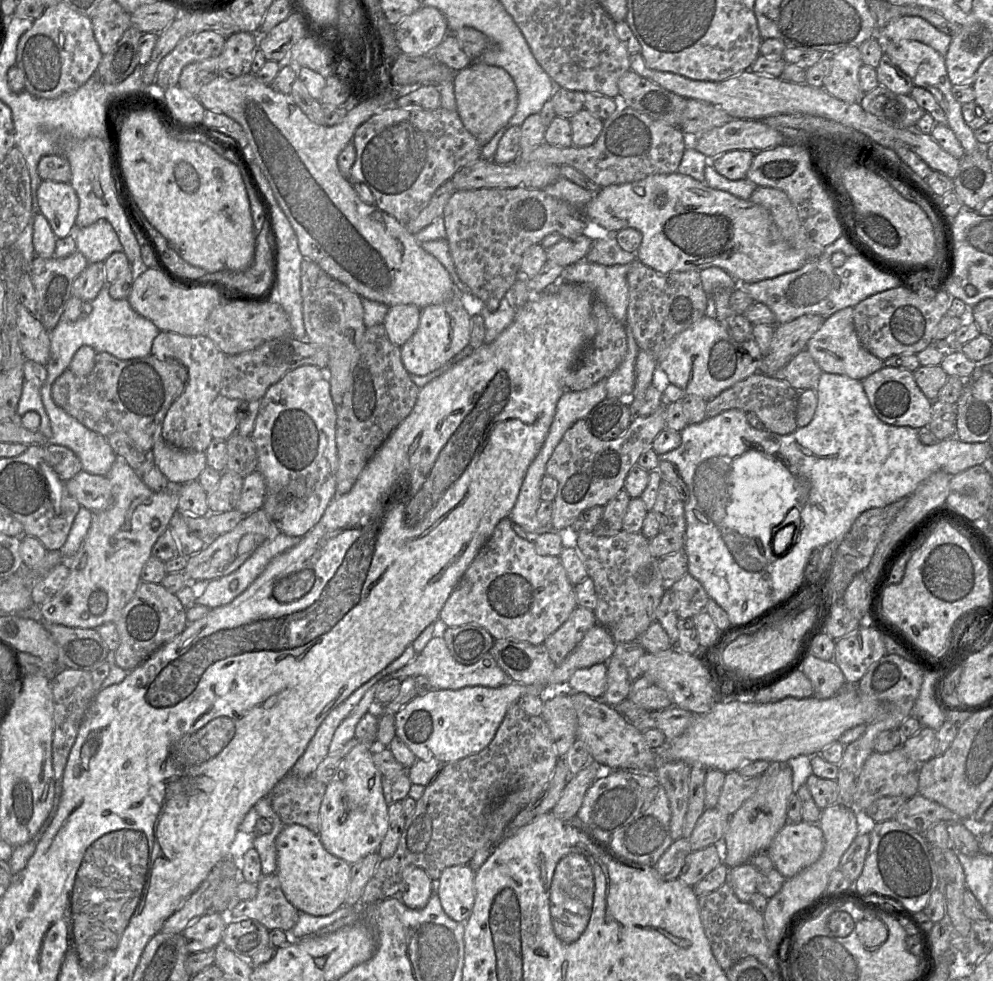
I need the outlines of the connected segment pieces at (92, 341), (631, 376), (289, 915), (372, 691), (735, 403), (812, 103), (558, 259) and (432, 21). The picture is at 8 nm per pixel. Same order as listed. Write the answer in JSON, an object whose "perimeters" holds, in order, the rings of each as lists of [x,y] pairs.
{"perimeters":[[[[104,284],[97,297],[91,302],[92,312],[85,319],[69,322],[60,318],[56,327],[49,332],[50,357],[45,365],[47,378],[43,385],[43,392],[52,388],[56,376],[56,361],[65,361],[69,367],[76,351],[82,346],[90,346],[96,353],[109,353],[120,360],[144,358],[151,355],[154,339],[160,330],[148,319],[136,313],[127,299],[113,300],[109,295],[109,285]]],[[[626,325],[627,351],[620,366],[606,379],[606,390],[615,388],[617,391],[634,390],[635,385],[635,362],[639,352],[639,347],[635,341],[633,333]]],[[[276,872],[263,875],[257,888],[256,897],[241,900],[232,910],[232,917],[255,919],[268,930],[281,929],[290,932],[296,925],[300,912],[286,898]]],[[[380,679],[365,693],[352,713],[339,725],[329,746],[328,754],[341,749],[346,743],[355,738],[356,726],[362,717],[368,713],[371,703],[376,700],[376,692],[379,687],[381,687],[378,683],[381,680],[382,679]]],[[[755,373],[737,382],[707,402],[706,417],[712,418],[724,411],[739,409],[746,413],[756,414],[764,424],[764,430],[779,435],[788,435],[798,428],[796,422],[798,394],[799,391],[785,381],[762,373]]],[[[640,53],[630,54],[630,69],[664,89],[686,99],[709,103],[725,111],[732,119],[761,120],[774,115],[810,115],[825,118],[864,134],[870,141],[883,147],[897,150],[907,147],[917,154],[932,169],[954,179],[958,174],[961,159],[946,152],[931,134],[924,134],[917,125],[897,129],[882,122],[873,114],[865,111],[860,101],[848,103],[830,95],[823,88],[808,84],[796,84],[779,77],[757,74],[751,70],[723,81],[692,80],[684,76],[653,70],[646,65]]],[[[584,235],[562,238],[558,243],[546,249],[547,262],[554,262],[562,267],[586,258],[593,241]]],[[[422,5],[396,26],[396,39],[401,52],[413,56],[432,54],[448,34],[444,14],[428,5]]]]}

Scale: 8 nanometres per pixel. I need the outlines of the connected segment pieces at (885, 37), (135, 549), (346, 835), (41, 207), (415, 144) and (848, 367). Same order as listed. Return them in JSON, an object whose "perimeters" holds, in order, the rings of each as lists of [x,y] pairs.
{"perimeters":[[[[919,16],[900,17],[882,29],[877,30],[876,37],[881,42],[914,40],[924,43],[943,57],[946,56],[952,37],[939,31],[932,24]]],[[[161,437],[153,445],[151,459],[167,478],[167,489],[154,492],[147,487],[138,473],[126,461],[117,458],[106,475],[112,487],[113,504],[104,511],[94,513],[84,541],[76,554],[68,560],[70,572],[63,588],[51,601],[39,607],[39,616],[45,623],[67,627],[98,628],[106,622],[114,622],[133,598],[141,582],[141,571],[152,555],[153,545],[161,534],[169,529],[171,519],[178,511],[179,487],[198,480],[199,475],[208,466],[205,452],[176,448]]],[[[360,742],[347,754],[327,784],[320,806],[319,838],[325,849],[350,865],[378,852],[388,825],[388,804],[384,798],[382,774],[373,761],[374,744]]],[[[43,180],[37,190],[37,209],[46,218],[55,237],[62,239],[72,233],[79,200],[69,183]]],[[[389,107],[360,125],[352,142],[356,149],[356,159],[349,180],[366,184],[373,193],[375,205],[402,223],[415,219],[441,185],[461,168],[482,157],[482,147],[466,129],[458,112],[442,107],[435,110]]],[[[854,307],[843,308],[824,319],[822,325],[810,338],[806,349],[822,372],[844,375],[863,381],[884,367],[884,361],[867,351],[860,343],[853,322]]]]}

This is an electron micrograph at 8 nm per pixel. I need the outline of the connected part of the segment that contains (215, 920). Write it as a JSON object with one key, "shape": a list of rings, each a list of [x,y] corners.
{"shape":[[[207,912],[182,932],[190,954],[210,950],[222,944],[226,924],[221,913]]]}

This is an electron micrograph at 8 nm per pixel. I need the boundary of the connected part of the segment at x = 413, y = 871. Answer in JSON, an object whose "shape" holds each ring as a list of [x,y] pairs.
{"shape":[[[409,865],[402,874],[399,898],[408,908],[422,909],[434,892],[435,883],[422,868]]]}

